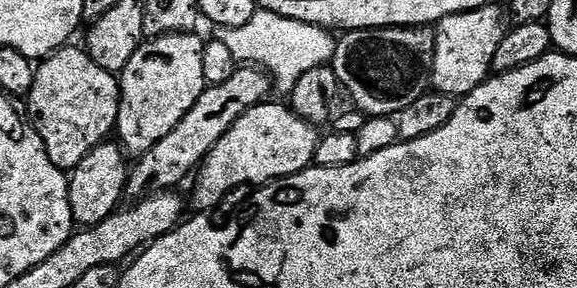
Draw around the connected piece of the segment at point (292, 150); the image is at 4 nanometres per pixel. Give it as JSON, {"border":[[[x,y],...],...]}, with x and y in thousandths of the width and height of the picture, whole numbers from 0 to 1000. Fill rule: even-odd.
{"border":[[[461,347],[421,389],[421,403],[400,431],[393,472],[386,472],[386,486],[366,514],[338,604],[336,733],[369,736],[395,681],[397,660],[411,660],[416,646],[451,653],[463,632],[516,604],[520,590],[532,590],[544,573],[551,441],[527,424],[499,365],[485,368],[473,351]]]}

